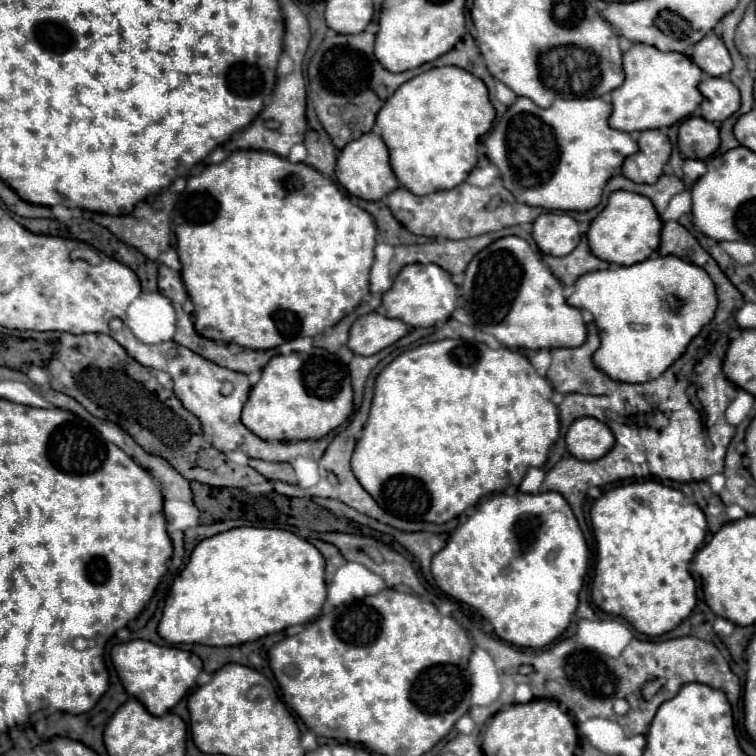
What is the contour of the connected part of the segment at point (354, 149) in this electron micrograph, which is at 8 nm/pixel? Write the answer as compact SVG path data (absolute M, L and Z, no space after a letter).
M374 132L362 134L358 140L352 140L350 144L344 146L344 150L338 156L336 176L338 176L338 182L350 194L354 194L362 200L382 200L392 190L398 188L398 180L390 168L390 162L388 162L388 148L384 146L382 138Z

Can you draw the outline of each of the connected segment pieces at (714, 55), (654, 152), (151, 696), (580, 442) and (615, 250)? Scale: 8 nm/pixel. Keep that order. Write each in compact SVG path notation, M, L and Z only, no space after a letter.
M710 32L708 38L702 38L692 48L692 60L708 74L708 76L726 76L732 70L730 54L724 42Z
M644 130L638 138L640 150L622 164L622 174L640 184L654 184L662 176L662 168L670 158L670 140L660 130Z
M146 640L116 644L110 656L126 692L134 698L140 698L146 710L156 716L162 716L174 708L186 696L186 692L196 686L196 678L202 672L202 660L196 654L172 646L156 646Z
M580 418L570 426L566 434L566 446L574 458L592 462L612 450L614 434L596 418Z
M618 190L610 194L608 206L592 220L586 236L592 254L598 256L600 260L620 266L632 266L636 262L648 260L658 250L660 232L662 232L662 218L658 216L652 202L642 194Z

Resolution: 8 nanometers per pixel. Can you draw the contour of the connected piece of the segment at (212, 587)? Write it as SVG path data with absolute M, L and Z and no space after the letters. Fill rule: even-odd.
M242 526L202 540L190 554L186 568L174 580L158 624L158 634L168 644L236 646L276 634L294 624L314 620L326 602L324 556L308 540L280 528Z

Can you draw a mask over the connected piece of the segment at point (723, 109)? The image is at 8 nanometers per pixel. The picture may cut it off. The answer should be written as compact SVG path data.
M708 78L700 82L700 92L704 94L702 118L708 122L724 122L740 108L740 92L728 78Z

